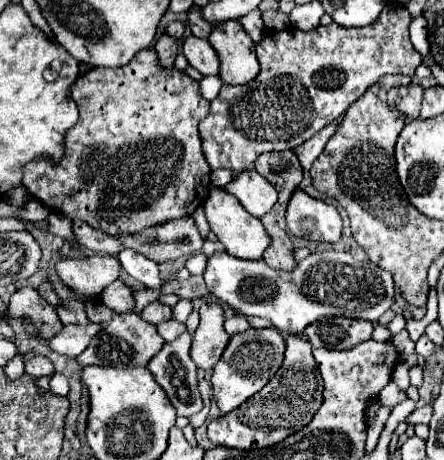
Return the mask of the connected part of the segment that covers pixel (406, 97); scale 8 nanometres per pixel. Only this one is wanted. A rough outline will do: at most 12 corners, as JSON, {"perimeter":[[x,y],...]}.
{"perimeter":[[415,83],[389,91],[389,105],[409,119],[419,117],[423,87]]}

